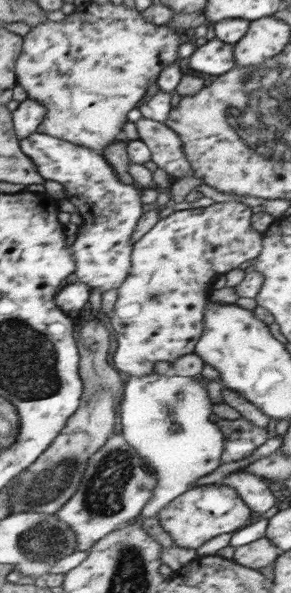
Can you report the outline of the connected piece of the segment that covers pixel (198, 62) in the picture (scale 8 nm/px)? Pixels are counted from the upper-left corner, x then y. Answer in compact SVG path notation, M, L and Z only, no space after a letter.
M204 39L189 58L189 65L194 71L210 74L212 77L224 75L237 65L234 59L234 44L228 45L220 39L212 39L212 41Z

